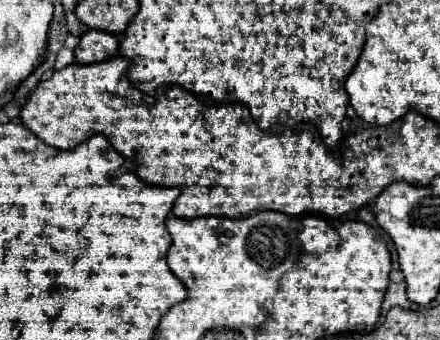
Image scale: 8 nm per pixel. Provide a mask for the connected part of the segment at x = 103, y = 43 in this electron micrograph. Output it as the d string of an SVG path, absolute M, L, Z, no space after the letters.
M88 30L80 36L80 44L74 52L76 62L80 64L94 64L104 62L106 58L112 58L118 54L118 40L114 34L100 32L100 30Z

